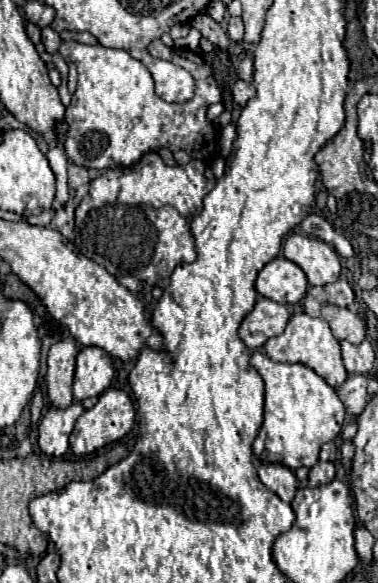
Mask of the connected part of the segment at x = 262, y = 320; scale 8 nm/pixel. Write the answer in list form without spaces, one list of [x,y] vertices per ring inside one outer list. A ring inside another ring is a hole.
[[[260,296],[252,312],[248,312],[246,318],[242,320],[238,336],[250,350],[256,350],[264,346],[266,340],[282,334],[288,320],[290,320],[290,314],[284,304],[278,304],[274,300]]]

